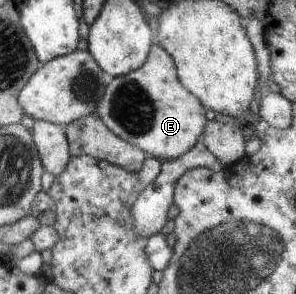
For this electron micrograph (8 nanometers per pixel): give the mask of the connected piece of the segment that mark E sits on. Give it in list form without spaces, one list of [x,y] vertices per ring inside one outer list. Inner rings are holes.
[[[157,43],[142,68],[110,81],[97,115],[114,135],[161,163],[185,156],[197,145],[206,125],[200,99],[181,85],[172,55]]]

